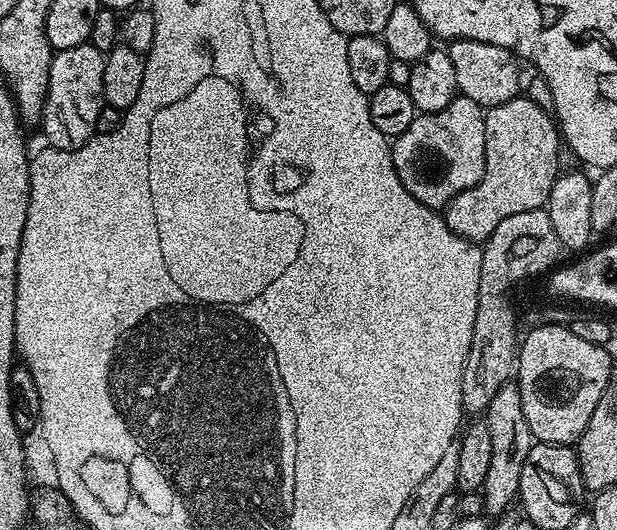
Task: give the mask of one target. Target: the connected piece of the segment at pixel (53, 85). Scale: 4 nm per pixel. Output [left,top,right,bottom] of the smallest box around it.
[41,43,104,149]

